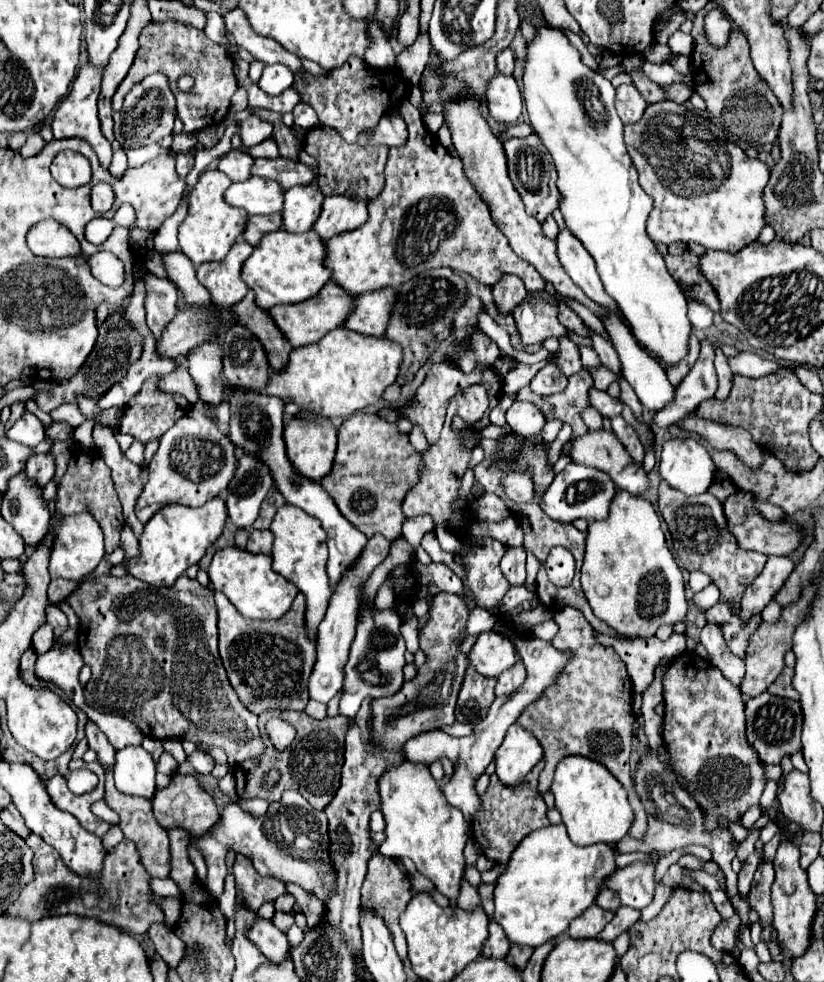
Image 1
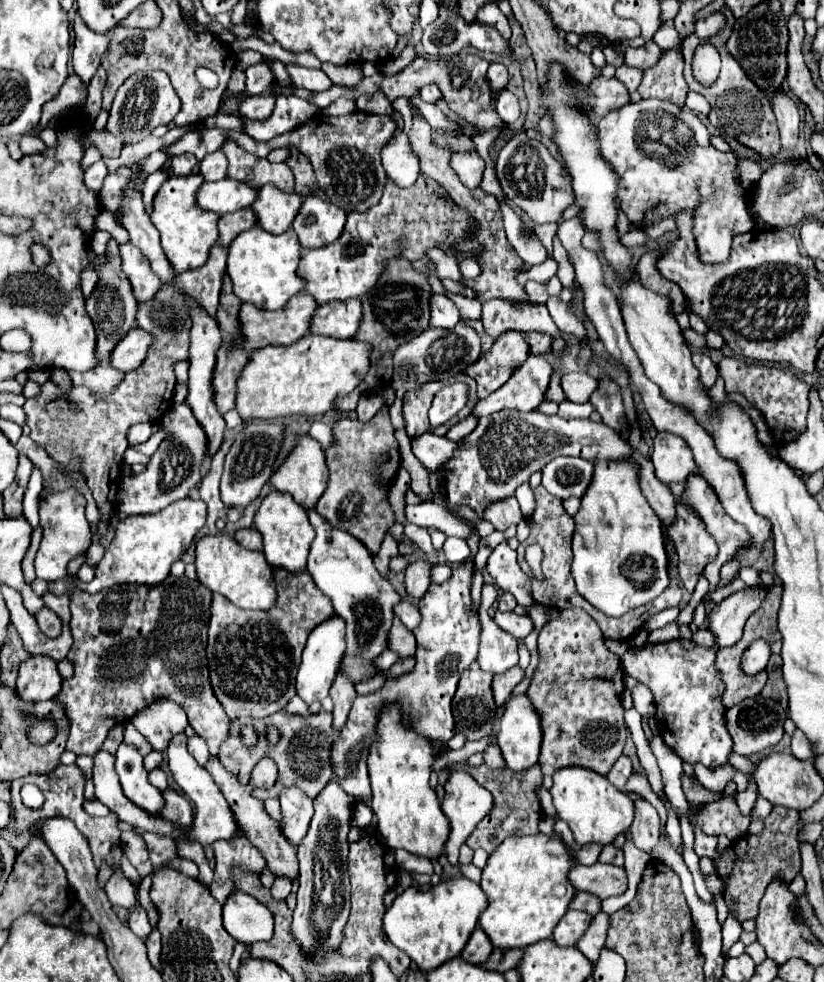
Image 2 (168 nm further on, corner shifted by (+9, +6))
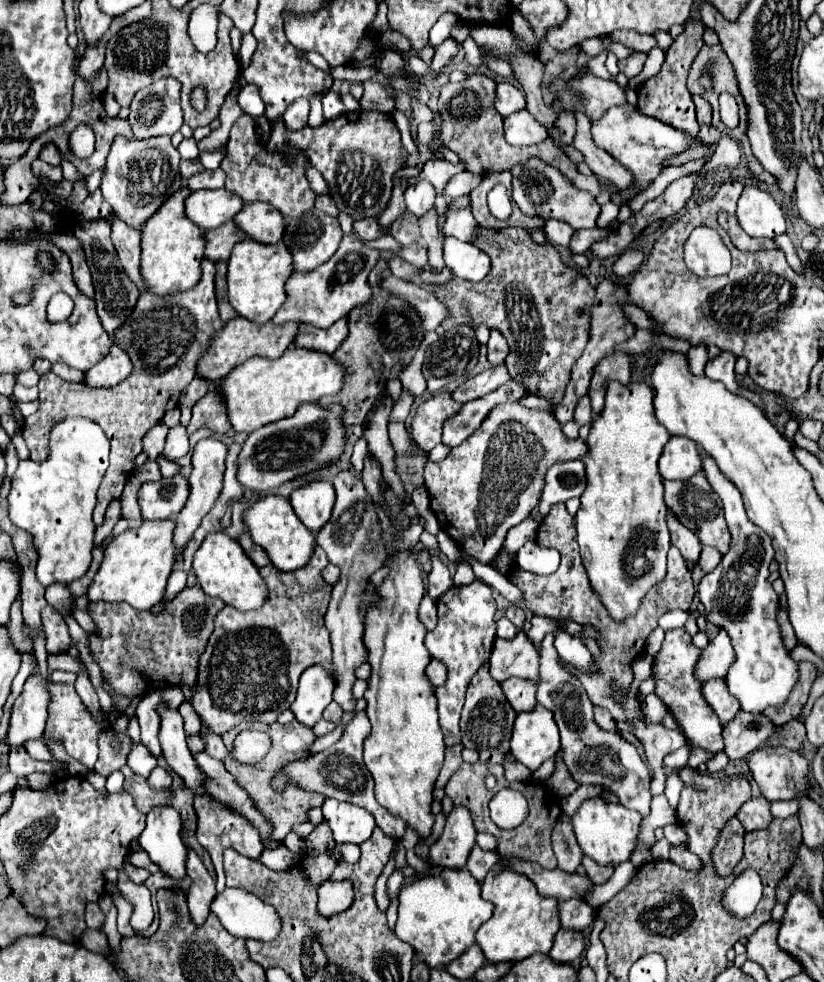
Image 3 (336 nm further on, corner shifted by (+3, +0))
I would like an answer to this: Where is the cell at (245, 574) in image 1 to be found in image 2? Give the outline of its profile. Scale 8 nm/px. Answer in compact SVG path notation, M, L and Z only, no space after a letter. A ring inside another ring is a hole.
M208 534L196 544L196 574L198 580L212 592L226 596L238 608L268 610L276 602L276 584L272 566L264 560L262 552L250 552L228 534Z

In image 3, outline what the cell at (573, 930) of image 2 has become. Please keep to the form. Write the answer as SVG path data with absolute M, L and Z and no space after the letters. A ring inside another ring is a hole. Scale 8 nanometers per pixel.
M558 930L554 938L554 946L550 950L550 956L556 962L576 962L576 958L582 956L586 950L586 940L582 932L576 930Z

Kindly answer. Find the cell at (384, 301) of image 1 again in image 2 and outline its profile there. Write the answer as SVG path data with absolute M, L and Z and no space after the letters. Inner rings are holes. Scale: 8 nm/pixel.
M360 300L350 302L330 302L330 306L316 308L310 320L310 334L322 334L330 338L350 338L358 330Z

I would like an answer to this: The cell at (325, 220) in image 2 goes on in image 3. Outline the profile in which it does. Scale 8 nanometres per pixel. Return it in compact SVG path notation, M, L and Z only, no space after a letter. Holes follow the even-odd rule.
M316 208L288 220L284 238L294 256L294 270L310 272L324 264L338 250L342 236L338 220Z

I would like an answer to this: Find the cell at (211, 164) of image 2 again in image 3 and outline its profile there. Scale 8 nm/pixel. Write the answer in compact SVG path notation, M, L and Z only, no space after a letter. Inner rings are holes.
M216 168L216 170L204 170L200 174L194 174L192 180L188 180L188 188L190 190L200 190L200 188L222 188L224 186L224 170Z

